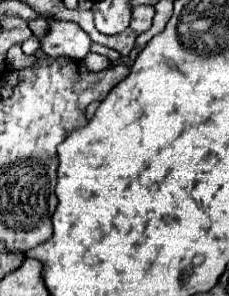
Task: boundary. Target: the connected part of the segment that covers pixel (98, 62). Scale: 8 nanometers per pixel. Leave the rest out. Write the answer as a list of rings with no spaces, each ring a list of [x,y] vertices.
[[[89,54],[87,56],[87,70],[91,70],[91,72],[101,72],[101,70],[105,70],[107,66],[109,66],[109,60],[105,58],[105,56],[101,56],[101,54]]]

